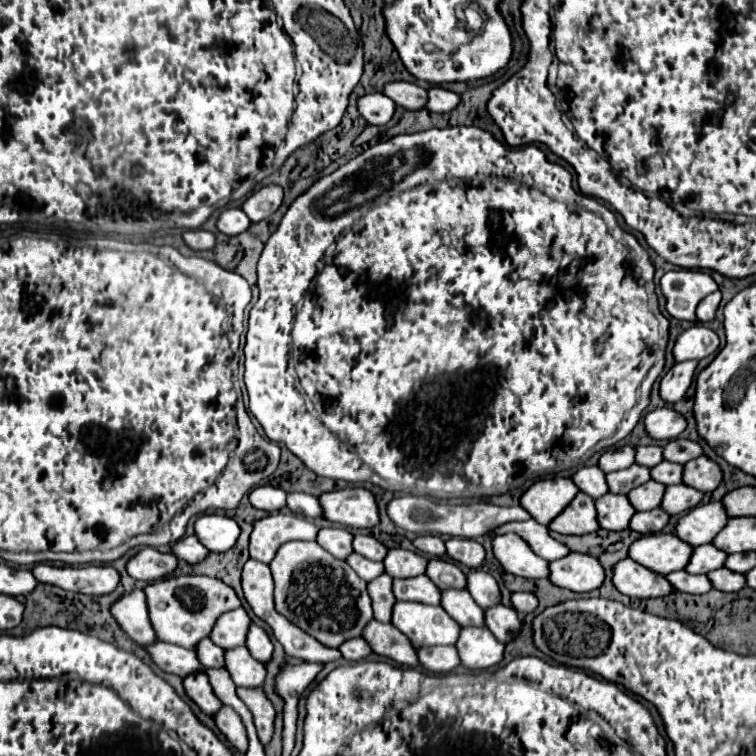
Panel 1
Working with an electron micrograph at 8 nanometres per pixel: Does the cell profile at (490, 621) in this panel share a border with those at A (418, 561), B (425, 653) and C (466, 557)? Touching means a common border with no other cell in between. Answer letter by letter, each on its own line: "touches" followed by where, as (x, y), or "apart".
A: apart
B: apart
C: apart

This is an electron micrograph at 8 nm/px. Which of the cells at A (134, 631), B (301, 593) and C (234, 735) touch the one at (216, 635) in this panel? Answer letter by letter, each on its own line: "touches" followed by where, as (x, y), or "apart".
A: apart
B: apart
C: apart

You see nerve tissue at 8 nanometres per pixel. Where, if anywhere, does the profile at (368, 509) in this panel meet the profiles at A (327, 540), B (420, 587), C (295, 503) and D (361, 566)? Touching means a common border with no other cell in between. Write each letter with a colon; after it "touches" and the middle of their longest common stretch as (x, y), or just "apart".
A: touches (343, 526)
B: apart
C: touches (319, 506)
D: apart

